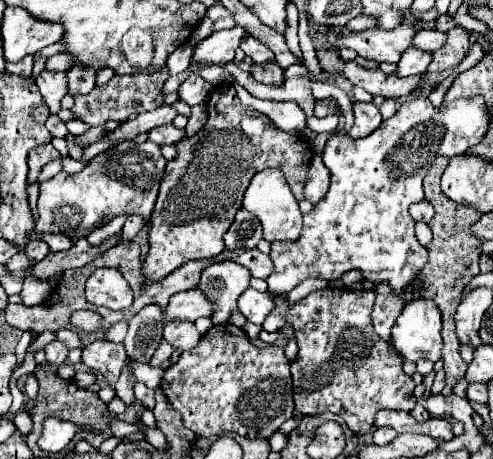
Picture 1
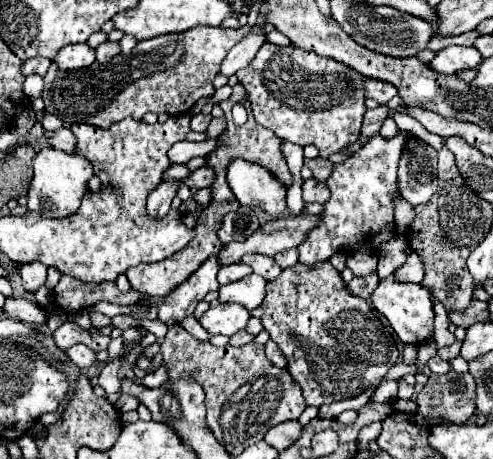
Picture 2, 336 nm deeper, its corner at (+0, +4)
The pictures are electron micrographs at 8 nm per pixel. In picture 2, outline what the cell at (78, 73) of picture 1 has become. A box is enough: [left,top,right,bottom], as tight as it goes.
[95,42,121,62]

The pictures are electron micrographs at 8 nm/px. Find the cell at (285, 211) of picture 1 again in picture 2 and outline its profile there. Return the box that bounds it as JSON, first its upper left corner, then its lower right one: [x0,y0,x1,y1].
[227,158,287,216]

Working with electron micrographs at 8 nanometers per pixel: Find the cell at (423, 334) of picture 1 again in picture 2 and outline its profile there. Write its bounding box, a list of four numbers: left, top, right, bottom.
[371,276,433,344]

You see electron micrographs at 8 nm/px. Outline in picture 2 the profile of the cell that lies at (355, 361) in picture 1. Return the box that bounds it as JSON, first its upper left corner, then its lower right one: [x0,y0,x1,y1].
[251,262,399,406]

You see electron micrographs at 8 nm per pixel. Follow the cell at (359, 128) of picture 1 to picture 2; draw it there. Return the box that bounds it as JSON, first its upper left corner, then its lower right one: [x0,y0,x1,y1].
[361,106,389,138]

